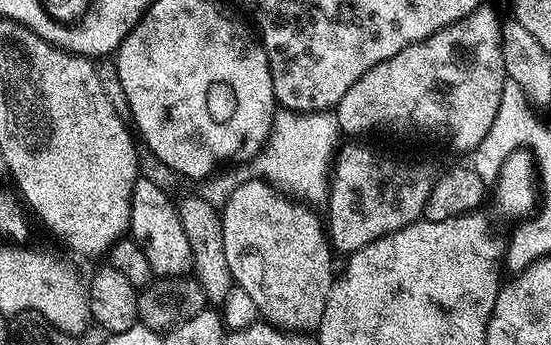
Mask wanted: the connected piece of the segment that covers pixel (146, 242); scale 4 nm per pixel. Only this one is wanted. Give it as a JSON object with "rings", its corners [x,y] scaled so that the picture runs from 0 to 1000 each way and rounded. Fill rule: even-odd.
{"rings":[[[256,510],[241,533],[236,687],[263,730],[276,797],[290,806],[328,806],[347,783],[343,693],[328,661],[325,600],[278,519]]]}

